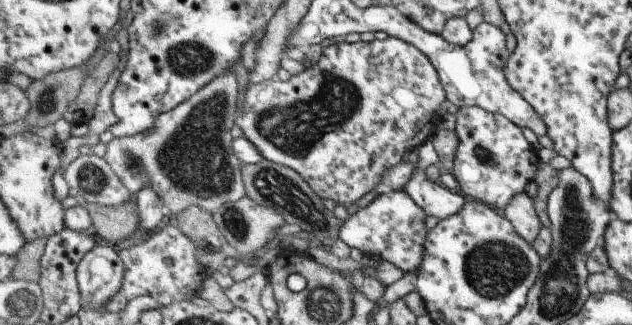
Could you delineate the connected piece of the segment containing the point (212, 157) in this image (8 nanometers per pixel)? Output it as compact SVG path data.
M232 70L218 77L206 88L199 90L194 98L183 102L177 109L159 116L151 130L130 137L113 137L106 148L105 160L109 162L119 180L133 193L143 188L159 192L168 213L177 216L191 206L215 213L229 202L238 202L246 197L246 184L242 178L243 162L234 154L232 143L237 131L235 118L239 104L239 82Z

